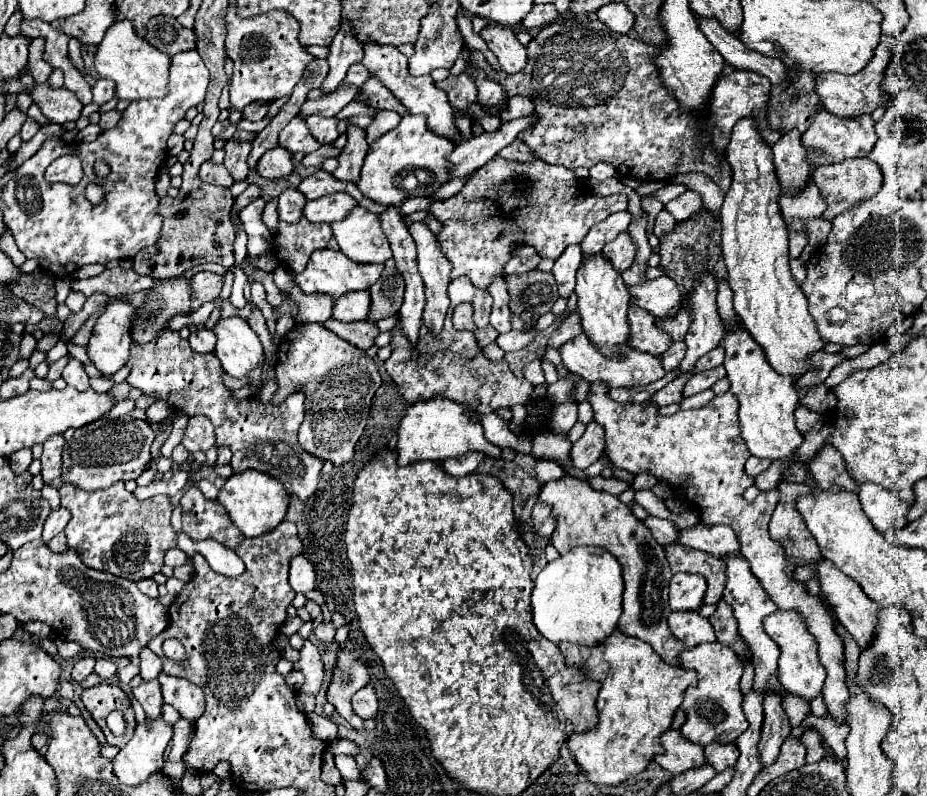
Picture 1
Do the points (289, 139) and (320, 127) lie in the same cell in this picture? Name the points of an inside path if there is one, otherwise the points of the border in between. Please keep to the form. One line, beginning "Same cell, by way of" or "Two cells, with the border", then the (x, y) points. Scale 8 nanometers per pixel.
Two cells, with the border (305, 118), (307, 128), (311, 131), (311, 134), (314, 136), (314, 139), (317, 139), (322, 145)

